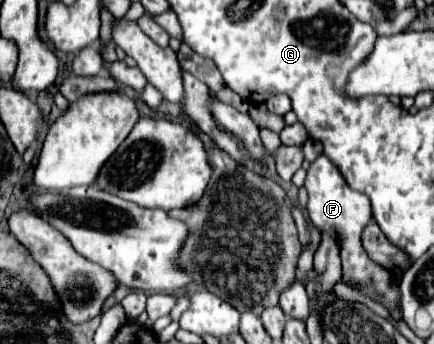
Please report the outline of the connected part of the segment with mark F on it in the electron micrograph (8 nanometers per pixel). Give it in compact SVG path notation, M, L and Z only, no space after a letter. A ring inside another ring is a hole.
M320 155L308 169L304 187L308 189L308 219L314 223L316 229L320 229L322 233L336 233L338 235L338 243L340 243L340 257L342 257L342 279L350 285L356 285L358 291L384 305L386 309L400 309L400 287L396 285L394 275L376 265L376 261L372 261L368 257L368 253L364 253L362 247L362 231L368 225L368 221L372 219L372 209L370 209L370 199L354 189L348 187L348 183L344 181L342 173L338 171L338 167L326 157Z

